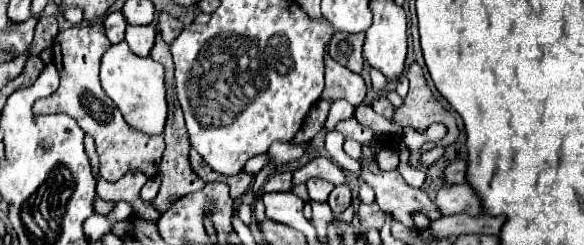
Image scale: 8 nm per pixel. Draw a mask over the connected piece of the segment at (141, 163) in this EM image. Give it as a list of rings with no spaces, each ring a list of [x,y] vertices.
[[[95,22],[93,26],[73,26],[59,32],[53,43],[53,52],[60,53],[63,70],[60,70],[60,84],[57,92],[49,98],[35,102],[37,114],[55,114],[65,112],[77,120],[77,124],[95,138],[99,154],[99,170],[107,182],[117,182],[129,170],[141,170],[149,176],[157,174],[161,154],[165,150],[163,136],[147,136],[131,128],[115,102],[107,98],[99,84],[99,64],[101,56],[107,52],[111,42],[105,36],[103,24]]]

